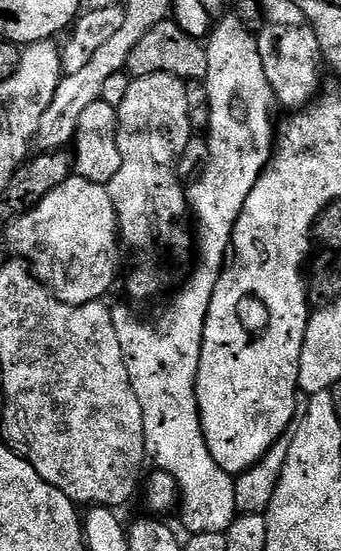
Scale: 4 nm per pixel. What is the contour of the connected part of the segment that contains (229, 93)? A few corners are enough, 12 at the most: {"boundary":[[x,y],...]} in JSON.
{"boundary":[[257,36],[207,37],[193,275],[154,322],[112,307],[150,463],[190,535],[237,519],[197,411],[207,308],[275,149]]}

